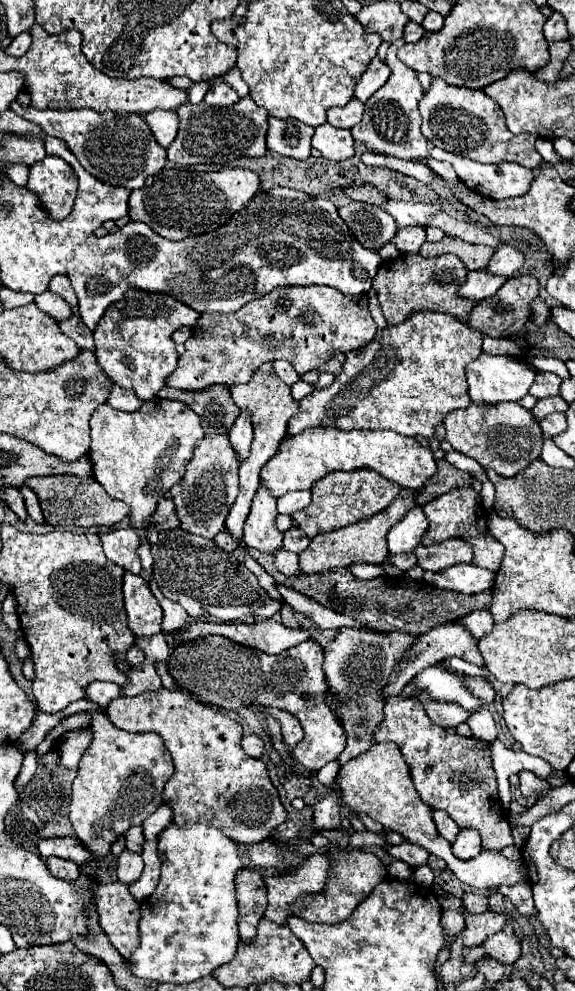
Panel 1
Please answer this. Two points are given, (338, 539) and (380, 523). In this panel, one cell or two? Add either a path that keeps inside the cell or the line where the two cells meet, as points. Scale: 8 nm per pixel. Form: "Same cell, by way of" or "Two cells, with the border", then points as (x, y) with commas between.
Same cell, by way of (359, 532)

